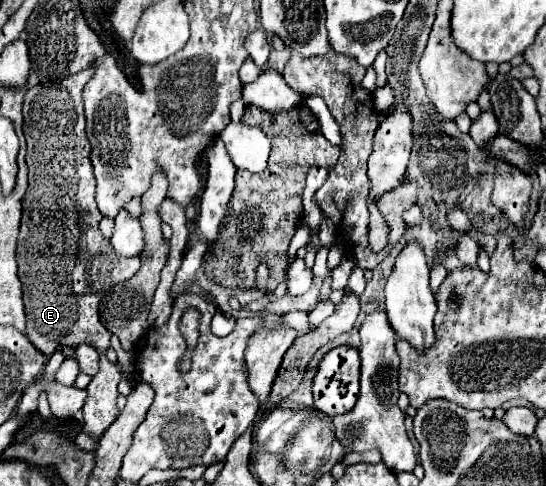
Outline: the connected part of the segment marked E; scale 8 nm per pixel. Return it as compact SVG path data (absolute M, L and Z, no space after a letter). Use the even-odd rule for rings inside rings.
M86 68L78 74L64 78L62 82L46 82L32 86L24 96L24 136L28 142L28 190L22 200L22 224L18 236L18 276L22 280L24 290L24 306L26 306L26 334L32 344L50 356L59 346L75 348L80 344L90 344L100 354L100 370L92 376L86 392L84 410L84 430L100 438L102 432L116 420L116 388L120 382L120 368L106 360L106 350L110 346L110 332L100 320L100 298L102 294L116 286L118 282L128 280L140 268L140 258L122 258L112 252L110 242L102 236L98 222L102 218L96 202L94 202L94 188L96 180L92 174L90 164L90 144L84 134L86 118L84 118L84 104L82 104L82 88L94 74L94 68Z

